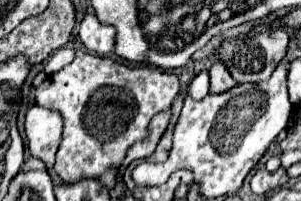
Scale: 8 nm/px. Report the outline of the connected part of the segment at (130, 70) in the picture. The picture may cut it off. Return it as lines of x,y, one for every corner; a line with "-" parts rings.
77,50
75,54
75,60
65,66
63,70
59,70
57,74
51,74
37,90
35,90
35,100
37,104
45,106
45,108
57,108
61,114
63,114
63,140
61,140
61,146
59,146
59,152
57,152
57,160
55,160
55,166
53,170
63,178
63,182
67,184
73,184
73,182
79,182
79,180
87,180
87,178
99,178
105,170
111,170
111,168
119,168
129,152
129,148
139,140
145,140
149,136
149,124
153,120
153,116
157,116
159,112
165,112
165,110
171,110
171,102
173,98
179,94
179,78
173,74
173,72
165,72
165,70
159,70
155,66
127,66
127,64
121,64
117,60
111,60
107,56
95,56
95,54
89,54
89,52
83,52
83,50

